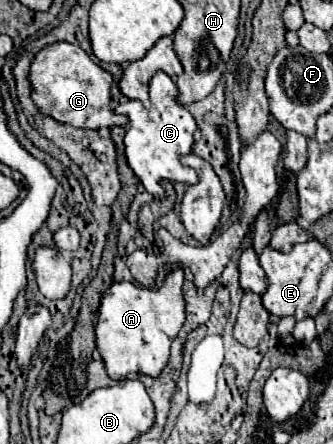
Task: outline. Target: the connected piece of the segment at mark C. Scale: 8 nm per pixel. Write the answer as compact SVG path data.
M155 72L149 82L149 96L151 108L145 108L139 100L123 100L117 104L115 112L129 118L125 132L125 158L129 162L129 168L135 172L135 176L141 180L149 194L153 194L155 198L165 198L165 190L159 184L161 180L183 184L197 182L197 174L191 168L181 166L179 162L183 154L191 152L193 132L197 124L187 108L177 102L177 86L165 72Z

